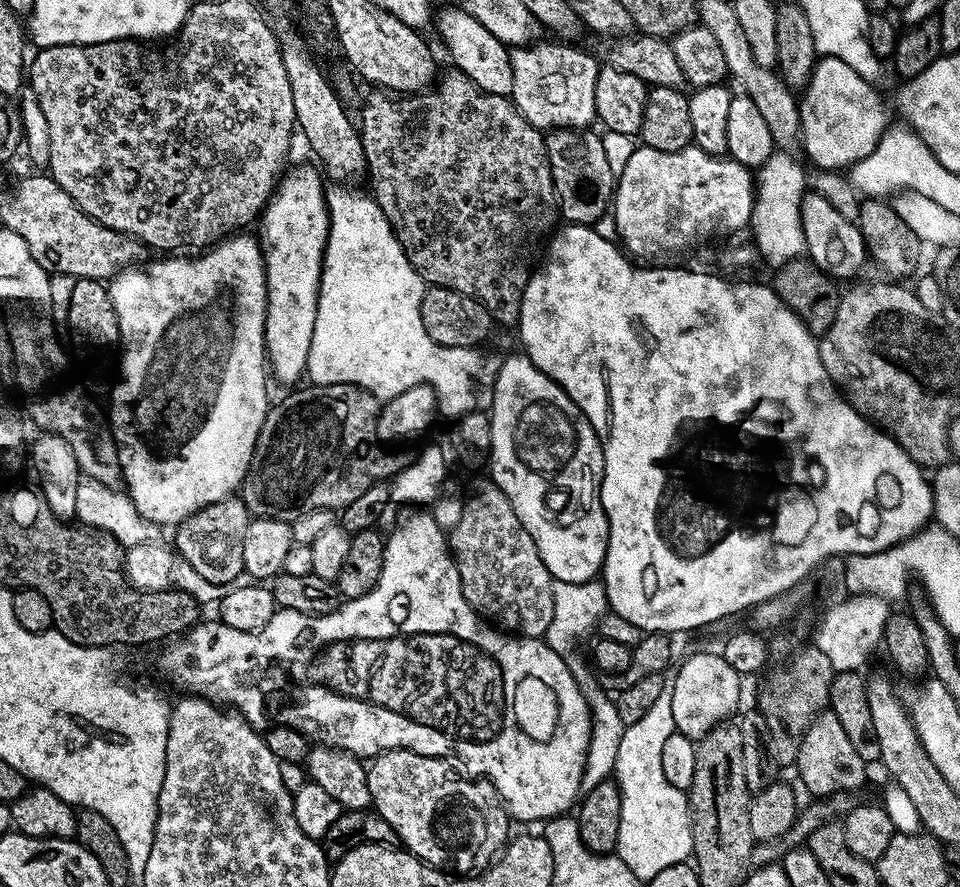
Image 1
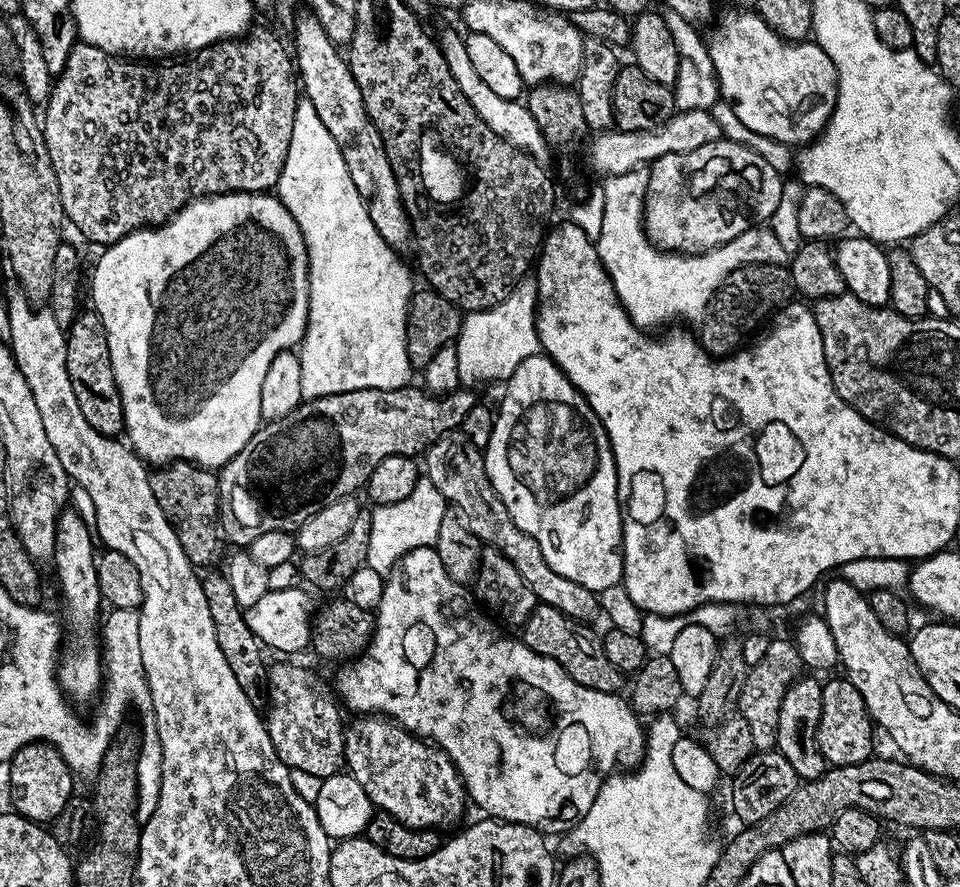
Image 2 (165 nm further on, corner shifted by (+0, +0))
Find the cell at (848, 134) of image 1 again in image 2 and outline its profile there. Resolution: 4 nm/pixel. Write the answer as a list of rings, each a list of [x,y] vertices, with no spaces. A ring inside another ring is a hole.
[[[749,10],[749,12],[728,12],[720,20],[720,25],[712,32],[712,37],[708,36],[708,52],[713,59],[714,70],[716,71],[717,82],[719,84],[719,95],[724,100],[728,99],[732,103],[732,112],[736,115],[736,120],[744,128],[749,128],[752,132],[757,132],[760,136],[765,136],[768,142],[777,140],[789,146],[807,146],[819,137],[820,133],[828,125],[828,120],[832,116],[833,110],[838,103],[840,94],[840,84],[836,80],[836,67],[834,62],[830,62],[830,54],[822,50],[822,46],[815,42],[786,42],[777,32],[772,29],[760,16],[759,12]]]

